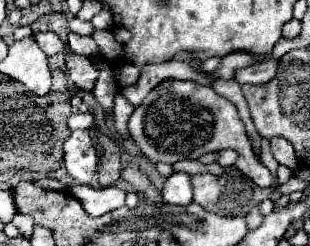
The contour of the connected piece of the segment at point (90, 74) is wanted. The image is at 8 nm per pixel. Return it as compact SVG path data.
M70 49L66 51L66 71L68 77L72 77L72 83L80 91L92 91L94 83L98 79L98 67L94 65L94 57L76 55Z

